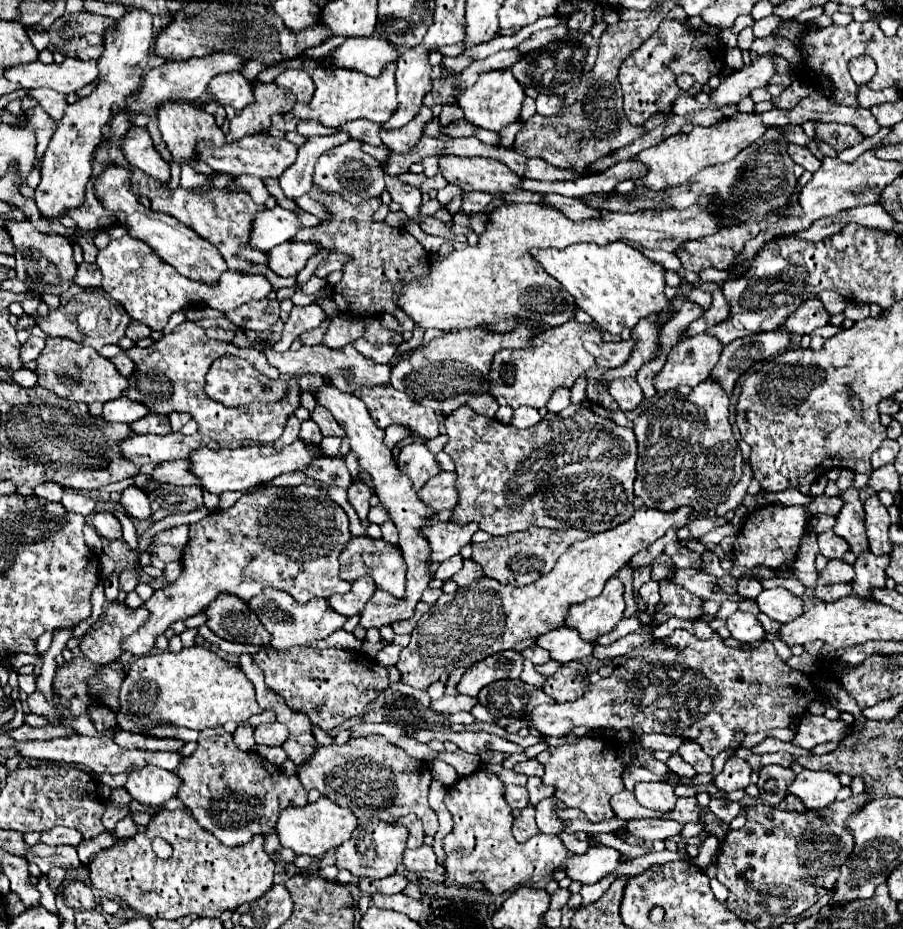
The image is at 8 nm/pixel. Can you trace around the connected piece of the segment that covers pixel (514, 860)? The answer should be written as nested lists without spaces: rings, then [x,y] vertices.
[[[478,770],[472,776],[460,778],[448,788],[444,802],[454,818],[454,828],[442,842],[446,850],[446,874],[456,884],[470,886],[482,882],[488,892],[504,894],[520,886],[534,886],[552,876],[568,858],[568,850],[558,836],[536,836],[536,844],[518,844],[514,840],[510,832],[512,810],[504,800],[504,784],[496,774]]]

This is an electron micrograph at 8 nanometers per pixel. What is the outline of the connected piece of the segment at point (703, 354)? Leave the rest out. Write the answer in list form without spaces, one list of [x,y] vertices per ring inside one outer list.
[[[696,334],[690,340],[678,342],[668,354],[666,366],[656,376],[656,390],[676,390],[680,384],[696,386],[710,376],[710,370],[722,354],[722,342],[710,334]]]

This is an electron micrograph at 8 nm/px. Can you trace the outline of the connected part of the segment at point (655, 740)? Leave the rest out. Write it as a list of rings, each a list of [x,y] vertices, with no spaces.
[[[642,734],[640,736],[640,746],[644,750],[666,750],[666,752],[674,752],[678,750],[682,744],[682,738],[670,736],[670,734]]]

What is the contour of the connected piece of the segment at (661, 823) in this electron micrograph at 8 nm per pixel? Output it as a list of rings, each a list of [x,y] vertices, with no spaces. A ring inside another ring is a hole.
[[[628,820],[626,830],[642,840],[664,840],[672,834],[680,834],[682,826],[674,820]]]

